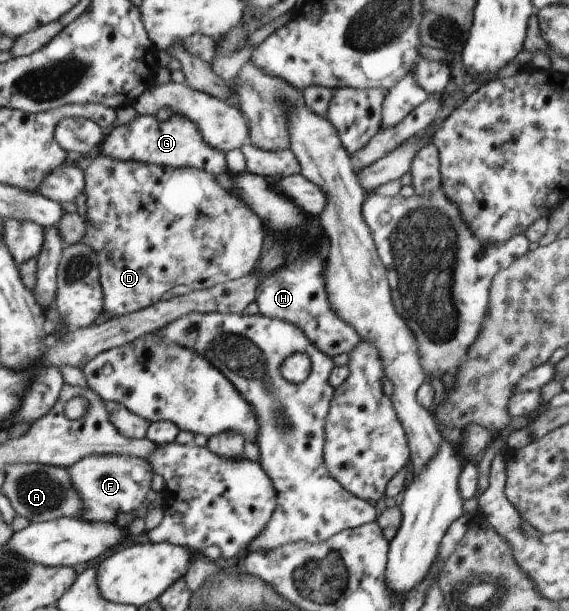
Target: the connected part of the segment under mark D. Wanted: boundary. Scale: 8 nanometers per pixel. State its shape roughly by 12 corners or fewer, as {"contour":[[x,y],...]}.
{"contour":[[84,168],[103,312],[256,270],[265,228],[216,177]]}

